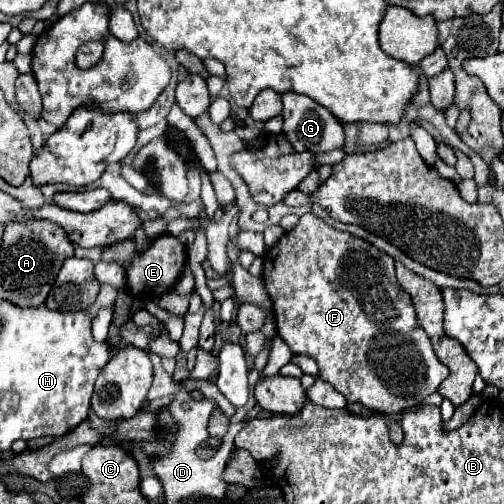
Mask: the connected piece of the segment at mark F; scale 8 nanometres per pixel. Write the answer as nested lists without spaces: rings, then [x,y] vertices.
[[[307,213],[299,219],[297,227],[289,233],[285,233],[281,237],[281,241],[271,247],[265,257],[263,257],[263,283],[273,299],[273,309],[275,309],[275,323],[277,323],[277,331],[279,335],[287,341],[287,345],[291,347],[293,353],[303,353],[303,355],[309,355],[317,361],[319,365],[319,379],[331,383],[339,393],[345,395],[345,399],[349,403],[363,403],[367,409],[371,411],[381,411],[381,413],[389,413],[389,415],[395,415],[407,407],[415,407],[415,405],[421,405],[423,399],[431,393],[437,391],[437,387],[441,385],[441,381],[449,375],[449,369],[437,359],[437,355],[433,353],[433,347],[431,347],[431,341],[429,337],[423,333],[423,329],[419,327],[417,323],[417,317],[415,317],[415,309],[413,309],[413,303],[411,303],[411,297],[409,293],[405,293],[397,279],[395,279],[395,259],[389,257],[387,253],[383,255],[383,251],[379,251],[375,245],[369,245],[367,241],[355,237],[355,235],[349,235],[349,233],[343,233],[343,231],[335,231],[333,227],[329,227],[325,221],[321,221],[317,215],[313,213]]]

